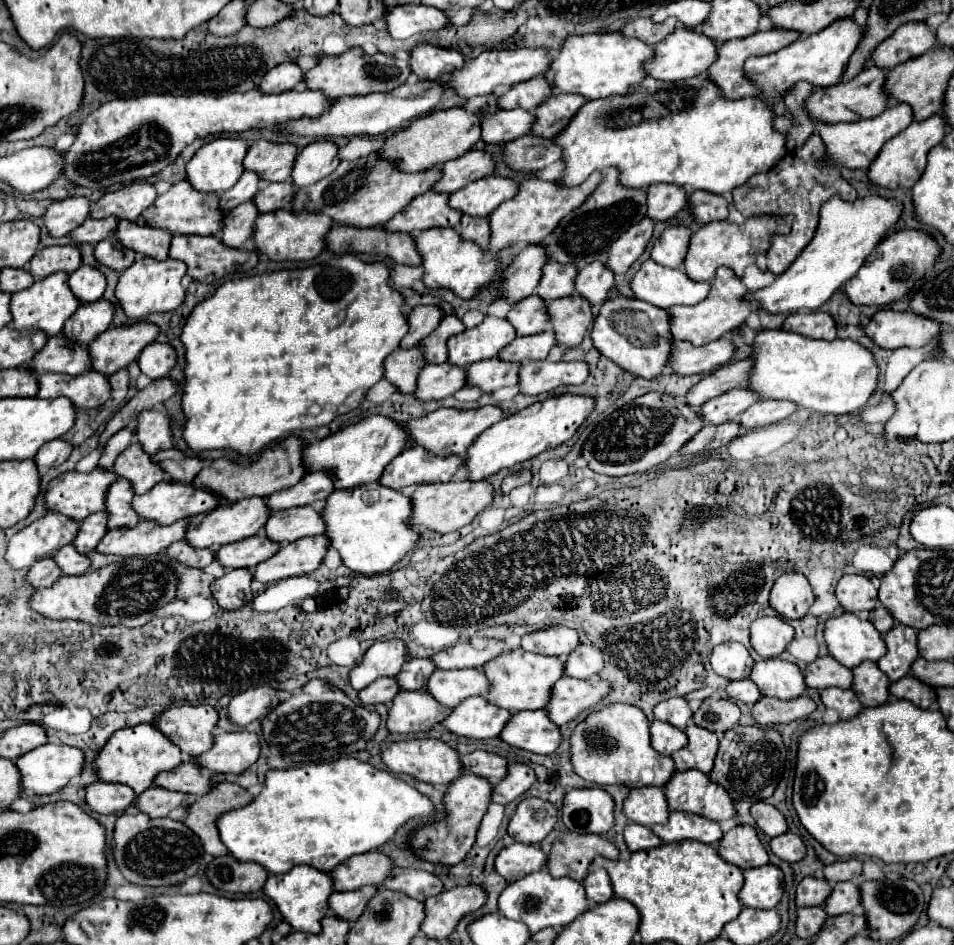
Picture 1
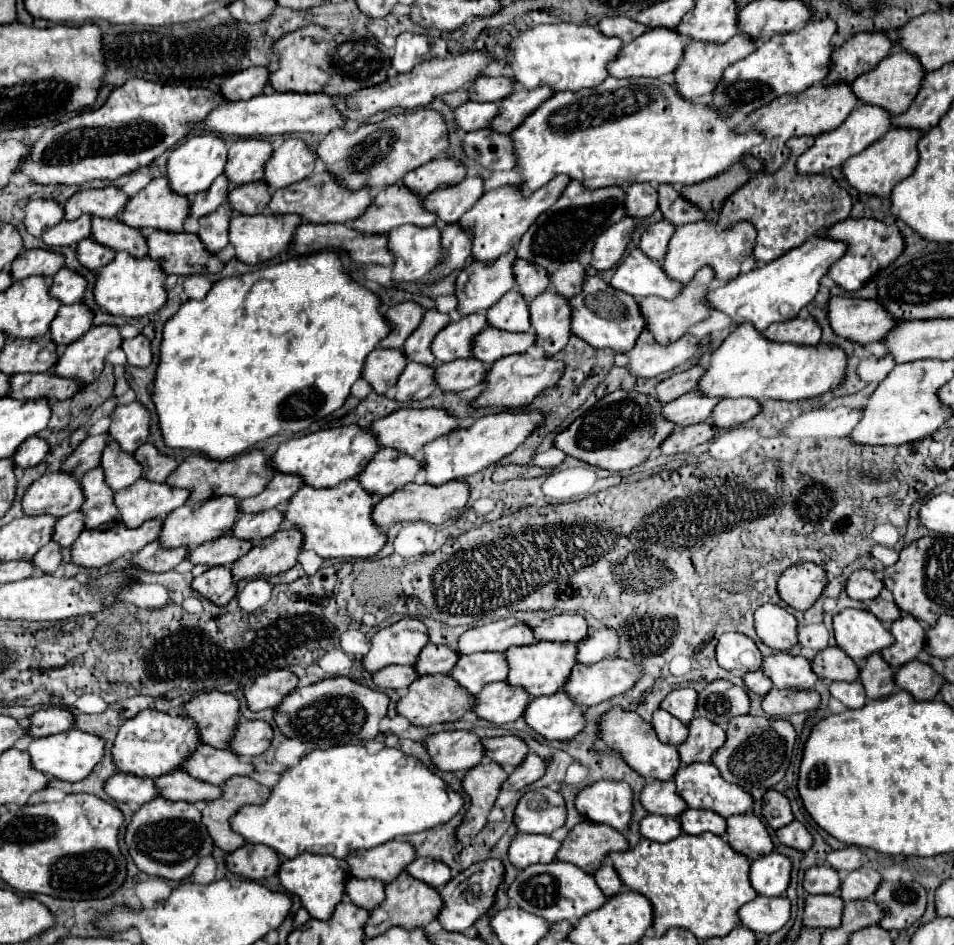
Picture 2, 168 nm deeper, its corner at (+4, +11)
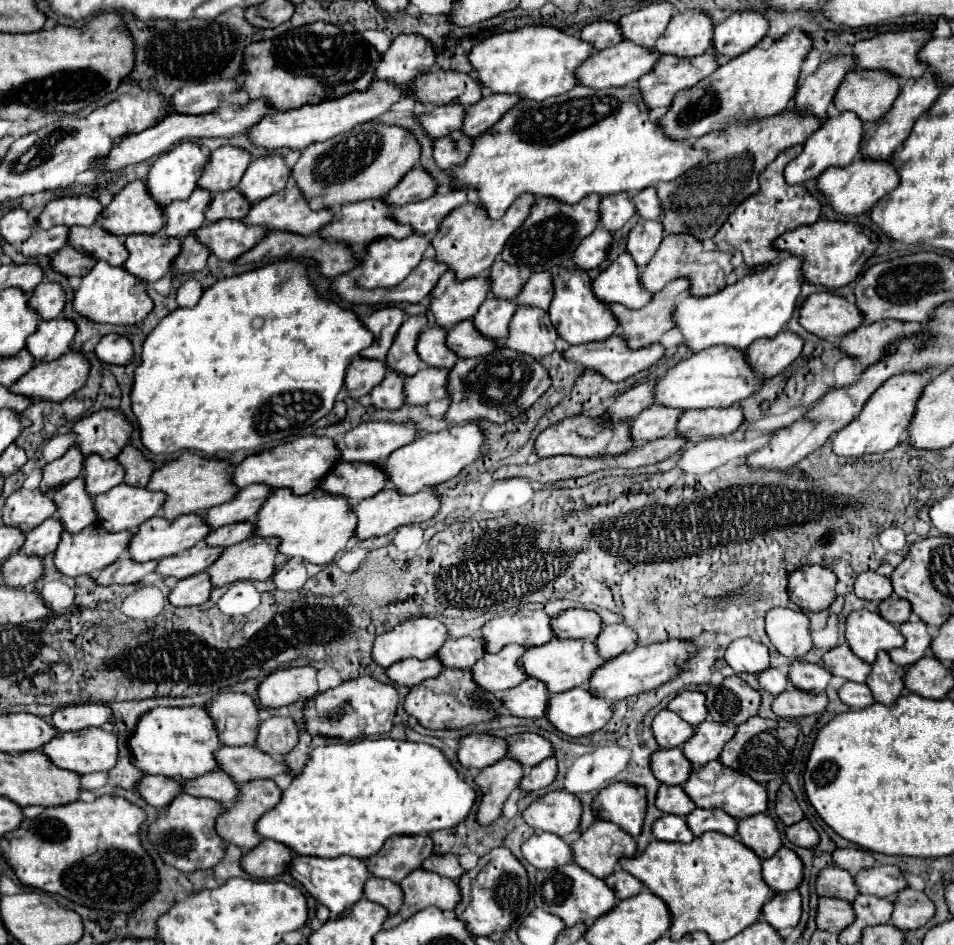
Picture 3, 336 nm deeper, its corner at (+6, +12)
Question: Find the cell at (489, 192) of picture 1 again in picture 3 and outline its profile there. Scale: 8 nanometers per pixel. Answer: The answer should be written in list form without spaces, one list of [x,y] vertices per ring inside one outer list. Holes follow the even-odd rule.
[[[448,190],[444,194],[438,192],[426,200],[394,208],[392,218],[400,224],[410,224],[418,234],[426,234],[428,238],[432,238],[438,232],[442,220],[454,208],[466,202],[466,196],[466,190]]]

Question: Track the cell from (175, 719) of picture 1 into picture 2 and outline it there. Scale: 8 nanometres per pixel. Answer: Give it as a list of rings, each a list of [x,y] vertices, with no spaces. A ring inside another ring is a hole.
[[[220,691],[194,697],[188,705],[184,705],[182,711],[198,723],[202,741],[220,749],[230,745],[242,717],[238,699]]]

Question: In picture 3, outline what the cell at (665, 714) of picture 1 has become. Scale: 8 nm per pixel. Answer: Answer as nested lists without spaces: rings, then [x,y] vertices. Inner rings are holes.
[[[680,692],[668,702],[668,710],[676,712],[682,720],[696,726],[706,718],[706,706],[704,706],[704,694],[702,692]]]

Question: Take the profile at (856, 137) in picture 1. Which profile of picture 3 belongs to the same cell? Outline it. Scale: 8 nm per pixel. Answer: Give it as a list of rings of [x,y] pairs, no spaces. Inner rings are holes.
[[[842,112],[838,116],[826,118],[820,130],[816,130],[810,140],[806,140],[802,154],[798,154],[784,170],[784,178],[788,184],[804,184],[806,180],[818,178],[830,166],[848,166],[862,150],[864,140],[864,124],[854,116],[854,112]]]

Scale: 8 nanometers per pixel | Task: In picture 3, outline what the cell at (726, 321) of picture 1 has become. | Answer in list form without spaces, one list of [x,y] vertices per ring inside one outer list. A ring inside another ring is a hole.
[[[678,278],[656,292],[652,302],[640,310],[622,308],[622,304],[610,304],[614,316],[620,322],[620,332],[628,340],[628,346],[644,348],[656,344],[662,334],[674,326],[674,302],[680,294],[688,290],[690,280]]]

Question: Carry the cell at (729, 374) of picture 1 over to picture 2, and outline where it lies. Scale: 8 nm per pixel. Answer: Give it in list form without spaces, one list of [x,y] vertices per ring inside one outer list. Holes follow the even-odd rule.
[[[694,365],[694,367],[690,367],[690,369],[682,371],[682,373],[670,375],[668,379],[664,379],[664,381],[660,381],[656,385],[656,393],[654,393],[656,399],[660,403],[668,403],[668,401],[692,391],[696,387],[696,381],[700,379],[700,373],[704,373],[704,367]]]

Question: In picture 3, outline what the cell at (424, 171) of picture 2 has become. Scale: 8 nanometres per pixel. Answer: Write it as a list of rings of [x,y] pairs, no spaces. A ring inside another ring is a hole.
[[[418,166],[418,168],[412,168],[396,184],[394,190],[390,190],[386,202],[394,204],[394,206],[402,206],[402,204],[426,200],[426,198],[434,196],[436,190],[438,190],[438,182],[422,166]]]

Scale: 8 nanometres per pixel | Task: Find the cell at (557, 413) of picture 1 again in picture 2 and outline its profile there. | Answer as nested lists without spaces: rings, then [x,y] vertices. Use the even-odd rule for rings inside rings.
[[[496,413],[496,415],[486,415],[470,425],[456,427],[452,433],[438,437],[424,445],[422,449],[422,465],[426,471],[426,483],[430,485],[440,485],[452,479],[462,479],[468,475],[474,475],[492,463],[498,463],[506,455],[510,455],[524,439],[532,433],[542,423],[542,413]]]

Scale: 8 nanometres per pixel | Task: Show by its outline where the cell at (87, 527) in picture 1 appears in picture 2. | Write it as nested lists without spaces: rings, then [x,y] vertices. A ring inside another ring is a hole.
[[[80,511],[70,513],[56,521],[54,531],[52,531],[52,541],[58,543],[60,547],[70,547],[82,529],[84,529],[84,515]]]

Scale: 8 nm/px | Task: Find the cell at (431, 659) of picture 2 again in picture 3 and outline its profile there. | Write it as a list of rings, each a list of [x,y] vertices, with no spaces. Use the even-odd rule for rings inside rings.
[[[450,638],[438,650],[438,660],[446,668],[470,668],[480,656],[484,656],[480,638]]]

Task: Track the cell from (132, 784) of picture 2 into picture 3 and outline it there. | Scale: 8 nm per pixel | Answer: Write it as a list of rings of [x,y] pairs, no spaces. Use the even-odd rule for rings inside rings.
[[[142,776],[136,782],[136,792],[150,804],[156,808],[164,808],[168,806],[180,792],[182,786],[178,780],[168,778],[168,776]]]

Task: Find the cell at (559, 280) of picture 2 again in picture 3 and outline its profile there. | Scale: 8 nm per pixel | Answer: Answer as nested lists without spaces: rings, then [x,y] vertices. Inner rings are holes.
[[[536,272],[526,280],[526,284],[518,296],[518,302],[546,310],[546,304],[550,304],[552,298],[554,298],[552,274],[550,272]]]

